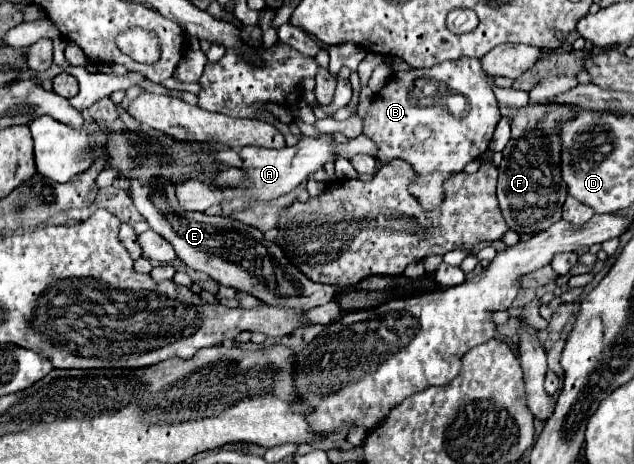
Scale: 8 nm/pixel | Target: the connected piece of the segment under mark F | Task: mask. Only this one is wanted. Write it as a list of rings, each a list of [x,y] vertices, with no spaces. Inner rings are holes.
[[[499,104],[501,114],[511,120],[511,140],[503,150],[499,164],[497,198],[505,222],[521,236],[533,236],[547,230],[561,220],[561,208],[567,198],[559,170],[559,136],[557,126],[573,118],[573,106],[559,104],[527,104],[523,108],[509,108]]]

